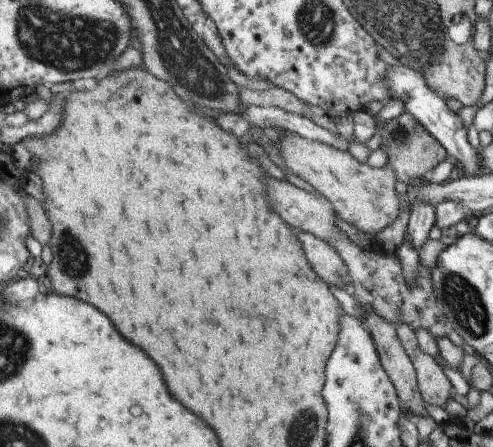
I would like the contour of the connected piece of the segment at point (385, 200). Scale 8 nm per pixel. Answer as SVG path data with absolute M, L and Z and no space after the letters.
M290 132L284 136L280 151L286 169L306 180L316 188L334 207L336 214L359 231L376 238L400 214L400 197L395 190L396 174L390 166L371 168L358 162L349 151L332 147L324 142L308 140Z

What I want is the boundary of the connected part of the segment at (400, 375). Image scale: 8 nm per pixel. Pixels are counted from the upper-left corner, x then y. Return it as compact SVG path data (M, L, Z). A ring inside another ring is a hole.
M361 304L361 308L362 320L364 320L363 326L367 329L370 336L372 336L382 367L386 370L386 374L388 374L390 380L392 380L392 384L394 384L402 407L408 412L413 420L416 418L414 415L428 415L429 413L426 410L426 406L424 406L425 402L423 401L418 388L417 375L414 366L398 339L397 326L391 324L388 320L384 320L384 318L382 318L380 314L376 314L370 306L364 306L364 304Z

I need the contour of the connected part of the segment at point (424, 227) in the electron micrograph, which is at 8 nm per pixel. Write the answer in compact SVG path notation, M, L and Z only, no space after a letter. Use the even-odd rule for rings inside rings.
M416 200L411 206L406 235L410 238L410 244L417 251L420 248L424 248L424 242L430 240L429 233L431 228L435 226L434 220L436 220L434 210L436 210L435 206L426 204L426 202L420 202L420 200Z

